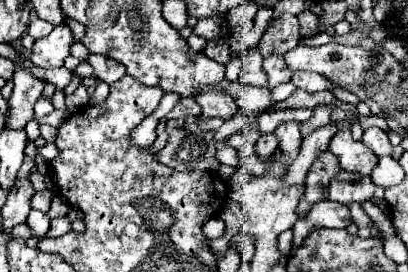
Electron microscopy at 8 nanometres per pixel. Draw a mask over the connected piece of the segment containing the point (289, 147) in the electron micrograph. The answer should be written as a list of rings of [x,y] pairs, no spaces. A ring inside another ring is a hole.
[[[283,123],[275,129],[275,135],[279,137],[279,149],[281,153],[289,153],[289,165],[295,161],[299,149],[301,149],[301,133],[299,123]]]

